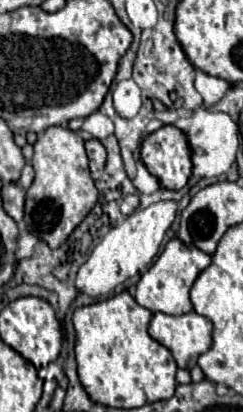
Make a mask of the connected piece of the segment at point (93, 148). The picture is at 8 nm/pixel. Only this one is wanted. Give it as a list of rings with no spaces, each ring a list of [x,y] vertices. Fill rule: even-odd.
[[[87,140],[85,142],[85,150],[89,156],[89,168],[93,174],[101,172],[105,168],[105,148],[99,140]]]

